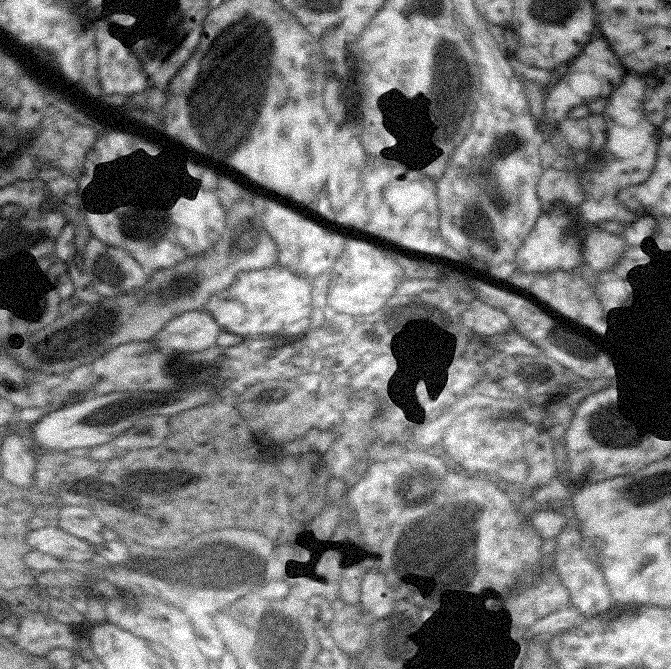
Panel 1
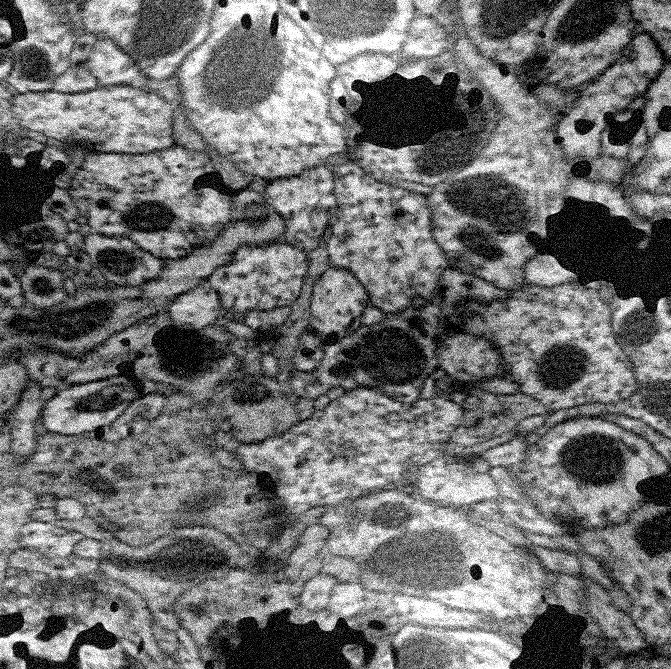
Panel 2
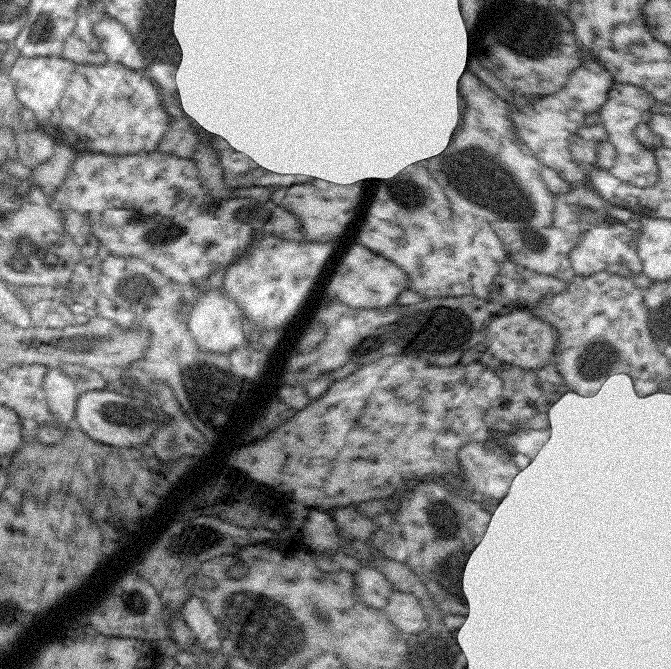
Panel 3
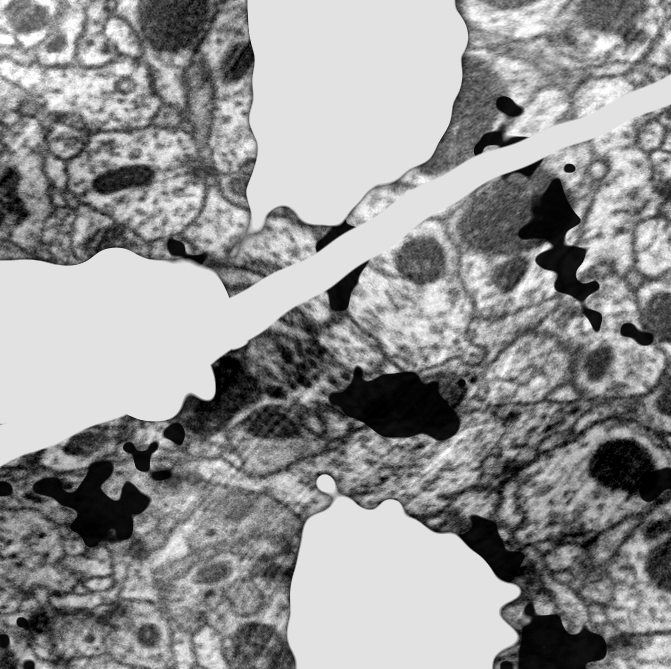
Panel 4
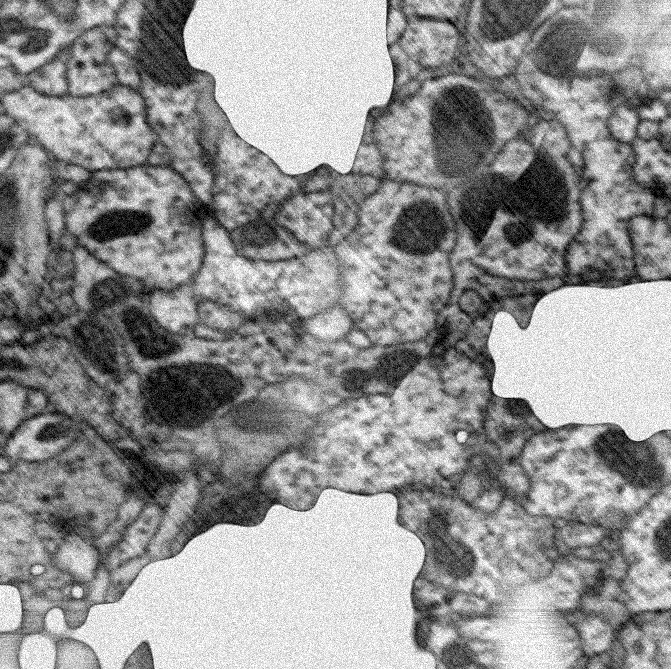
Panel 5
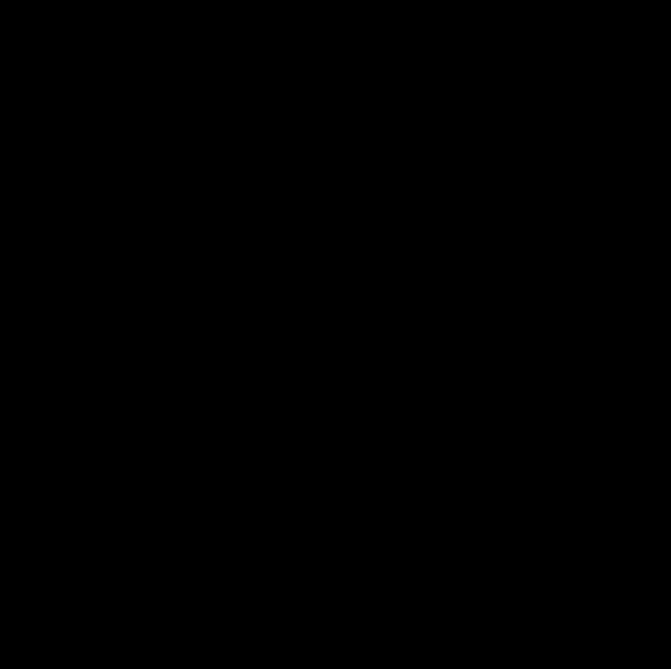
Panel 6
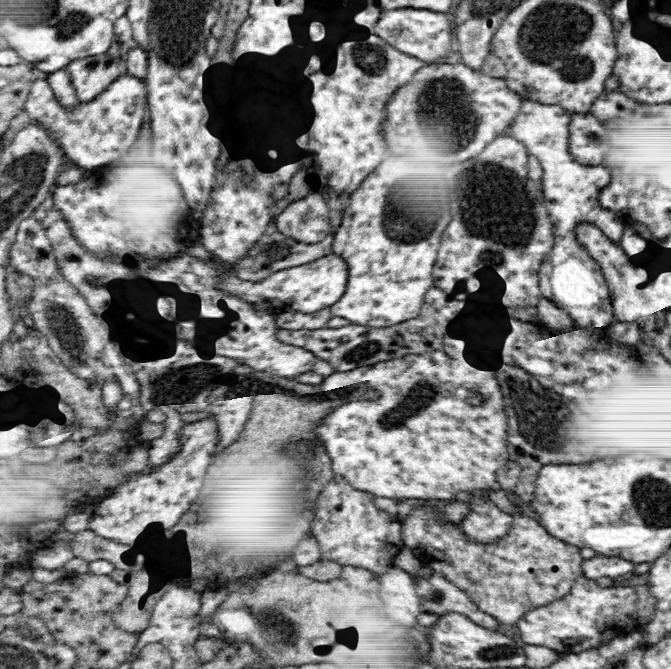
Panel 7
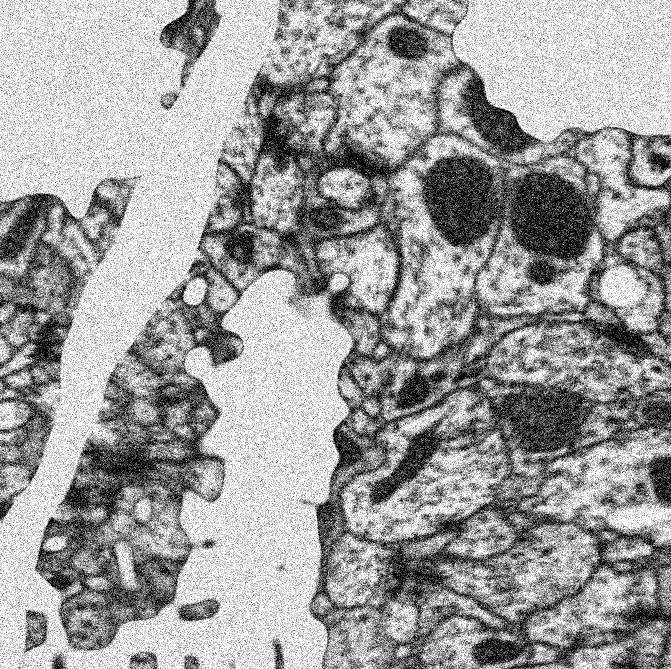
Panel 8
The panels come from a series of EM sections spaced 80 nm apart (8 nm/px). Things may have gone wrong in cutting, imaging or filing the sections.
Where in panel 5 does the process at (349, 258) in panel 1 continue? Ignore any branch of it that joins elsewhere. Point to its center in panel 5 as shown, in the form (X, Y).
(334, 324)

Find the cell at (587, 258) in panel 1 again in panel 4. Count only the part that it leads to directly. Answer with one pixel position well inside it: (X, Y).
(659, 249)

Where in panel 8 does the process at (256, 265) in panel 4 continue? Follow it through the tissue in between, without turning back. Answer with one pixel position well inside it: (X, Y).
(369, 271)

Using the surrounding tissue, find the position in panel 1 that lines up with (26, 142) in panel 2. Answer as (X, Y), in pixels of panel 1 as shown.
(51, 115)

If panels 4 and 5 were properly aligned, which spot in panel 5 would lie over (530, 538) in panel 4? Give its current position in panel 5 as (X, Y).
(543, 512)

